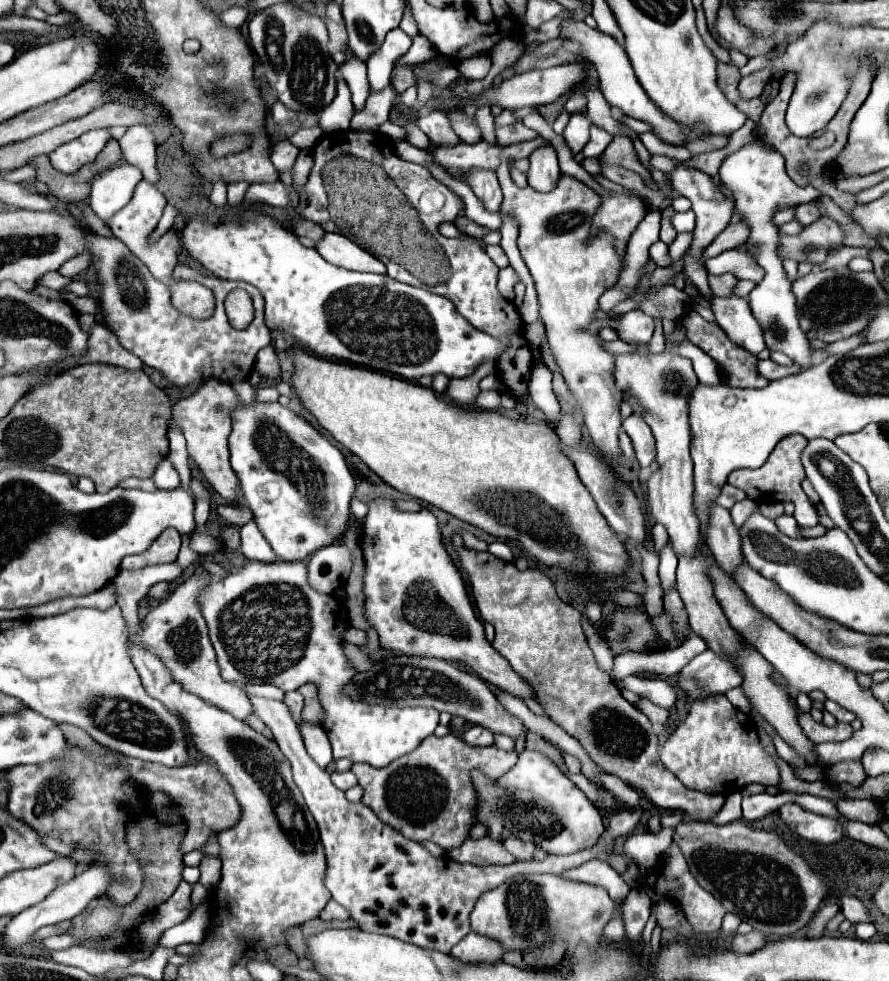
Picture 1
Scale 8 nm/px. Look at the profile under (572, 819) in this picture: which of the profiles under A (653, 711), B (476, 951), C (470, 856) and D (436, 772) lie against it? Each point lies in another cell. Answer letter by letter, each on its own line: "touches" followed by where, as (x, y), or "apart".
A: apart
B: apart
C: touches (494, 839)
D: touches (489, 777)

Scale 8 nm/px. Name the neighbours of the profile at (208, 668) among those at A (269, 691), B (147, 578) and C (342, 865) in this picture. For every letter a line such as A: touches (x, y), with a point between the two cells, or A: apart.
A: touches (246, 692)
B: touches (137, 628)
C: touches (251, 705)

